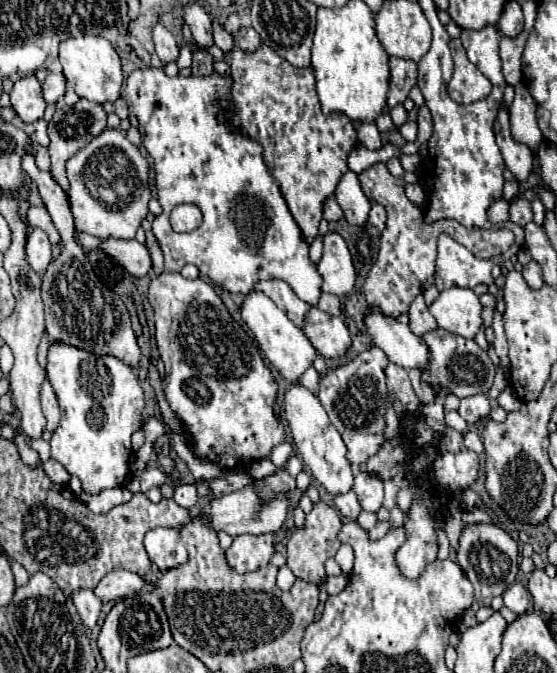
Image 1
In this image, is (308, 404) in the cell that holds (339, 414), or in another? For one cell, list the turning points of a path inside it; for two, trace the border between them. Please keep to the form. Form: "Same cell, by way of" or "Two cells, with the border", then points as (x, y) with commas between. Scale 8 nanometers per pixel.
Two cells, with the border (317, 394), (332, 425), (336, 427), (343, 437), (348, 448), (348, 459), (354, 468)

